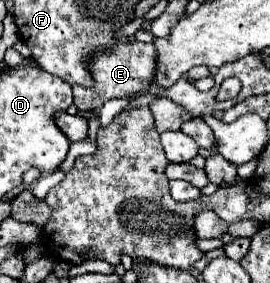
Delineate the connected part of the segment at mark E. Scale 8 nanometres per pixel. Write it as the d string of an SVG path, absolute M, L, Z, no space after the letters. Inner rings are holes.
M117 43L111 53L101 53L91 63L91 73L95 79L93 89L85 89L75 85L73 87L73 103L79 107L79 111L95 111L105 105L109 99L117 97L133 97L141 91L149 89L151 83L155 83L155 65L157 65L157 49L149 43Z

